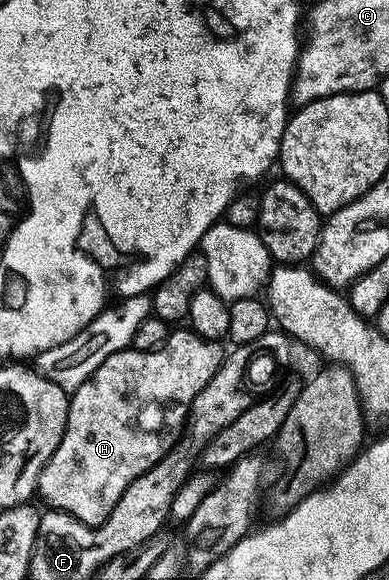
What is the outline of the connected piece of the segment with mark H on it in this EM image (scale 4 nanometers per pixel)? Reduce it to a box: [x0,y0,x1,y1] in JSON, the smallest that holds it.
[38,328,225,526]

